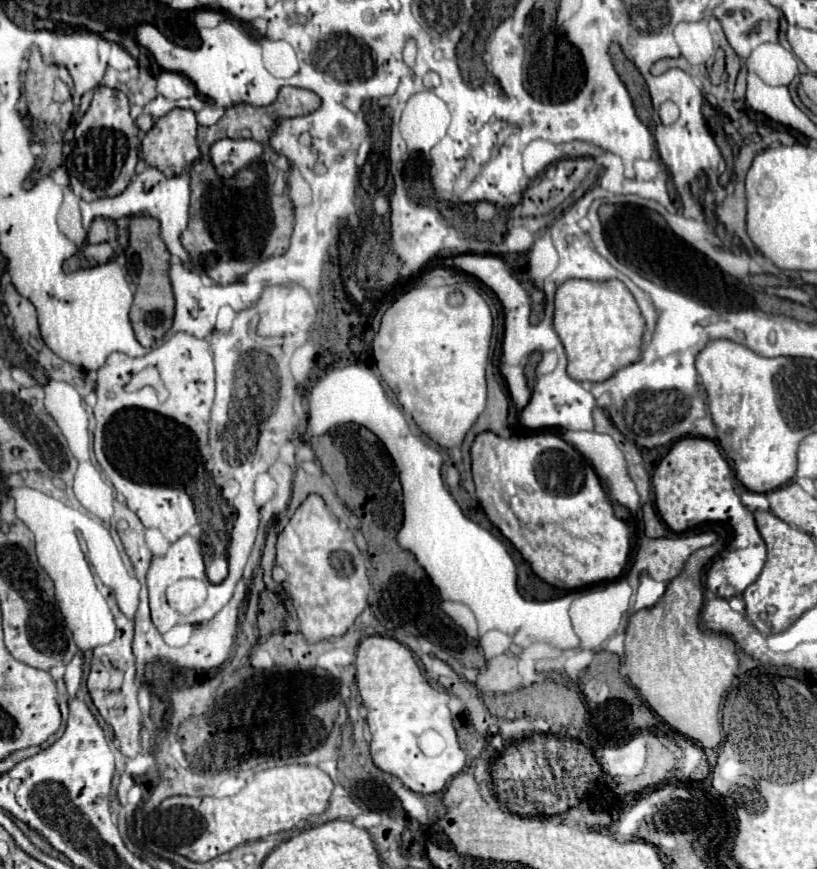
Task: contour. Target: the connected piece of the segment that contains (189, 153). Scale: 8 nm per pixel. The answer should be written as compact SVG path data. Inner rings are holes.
M175 108L175 110L167 112L165 116L161 116L153 124L153 128L145 134L143 144L141 144L141 152L143 152L143 160L149 166L161 170L165 176L177 176L177 174L181 174L189 162L193 162L193 160L199 158L195 112L193 110Z

